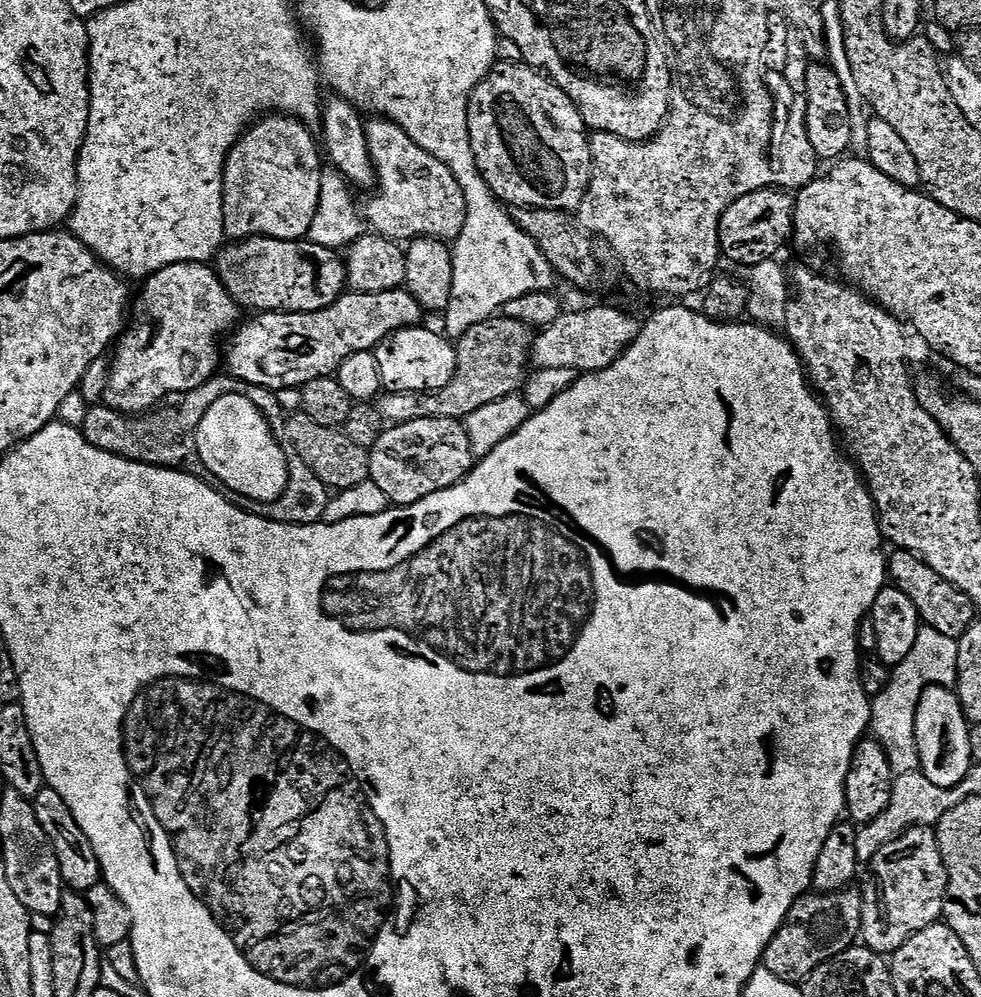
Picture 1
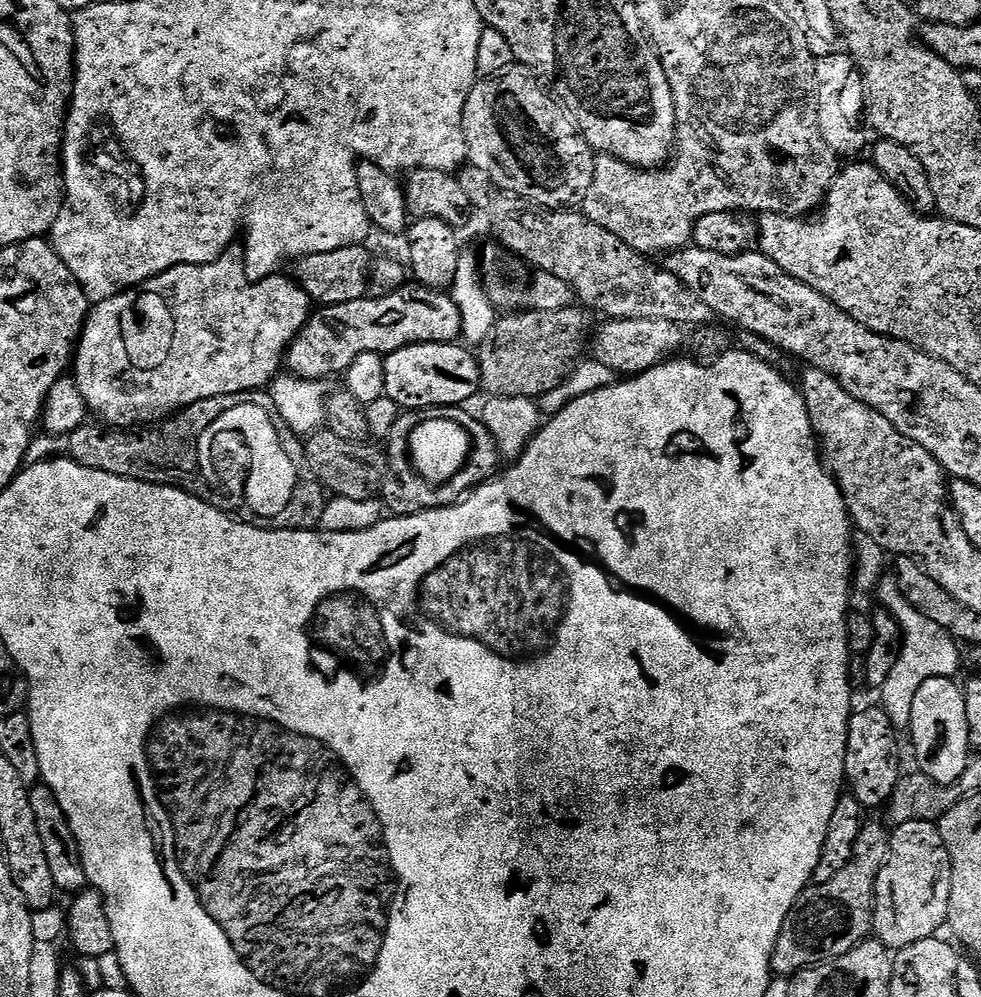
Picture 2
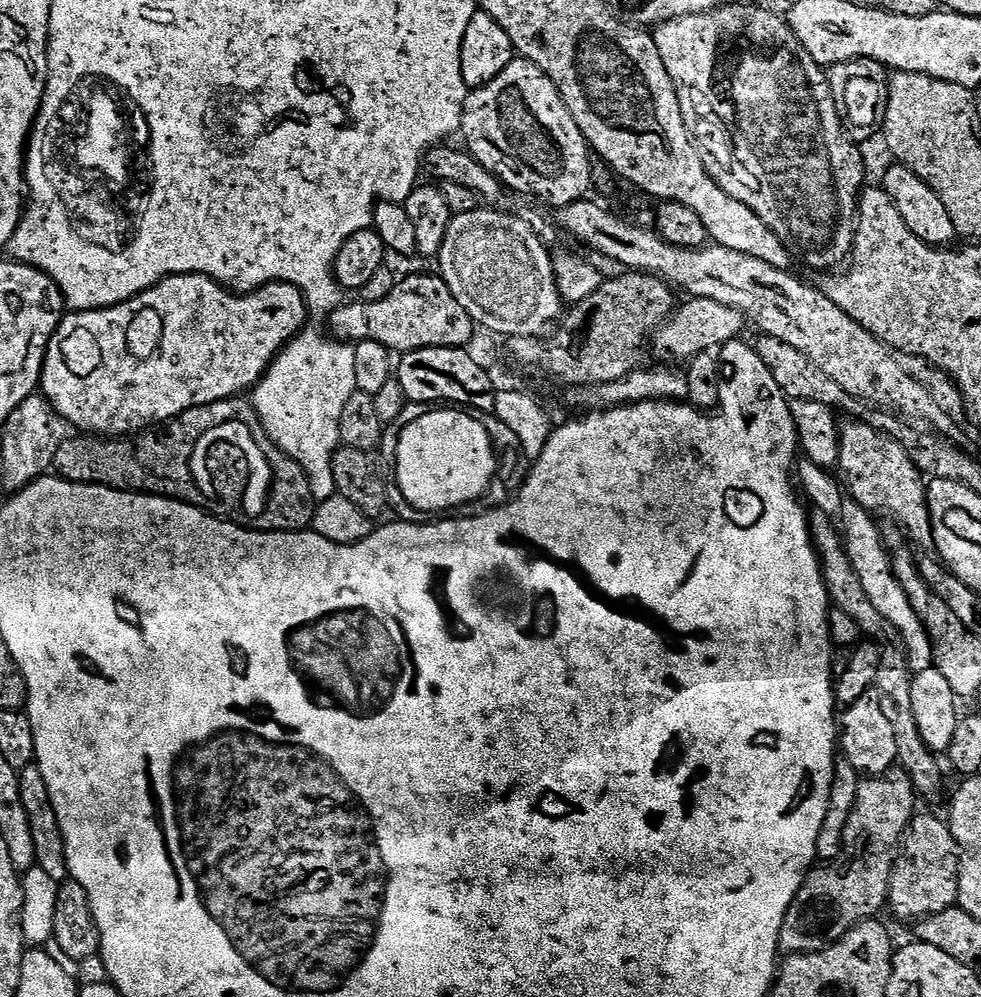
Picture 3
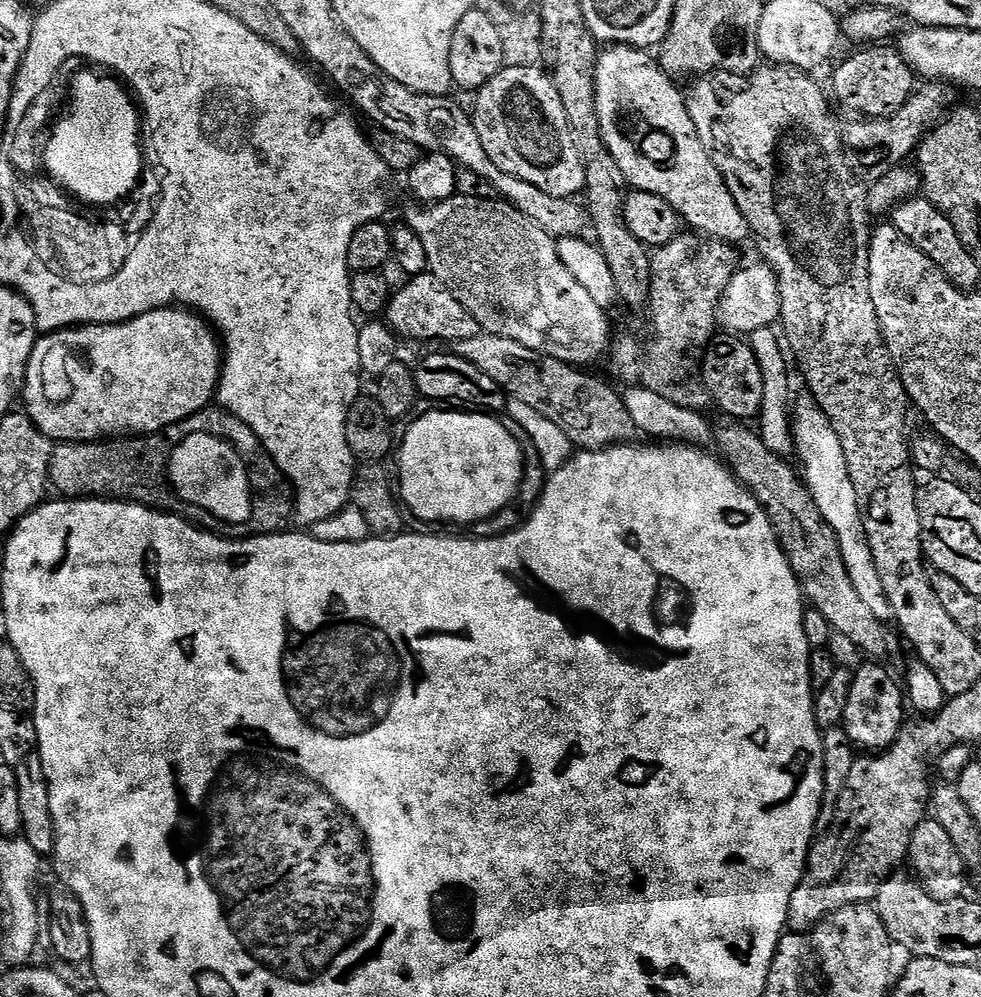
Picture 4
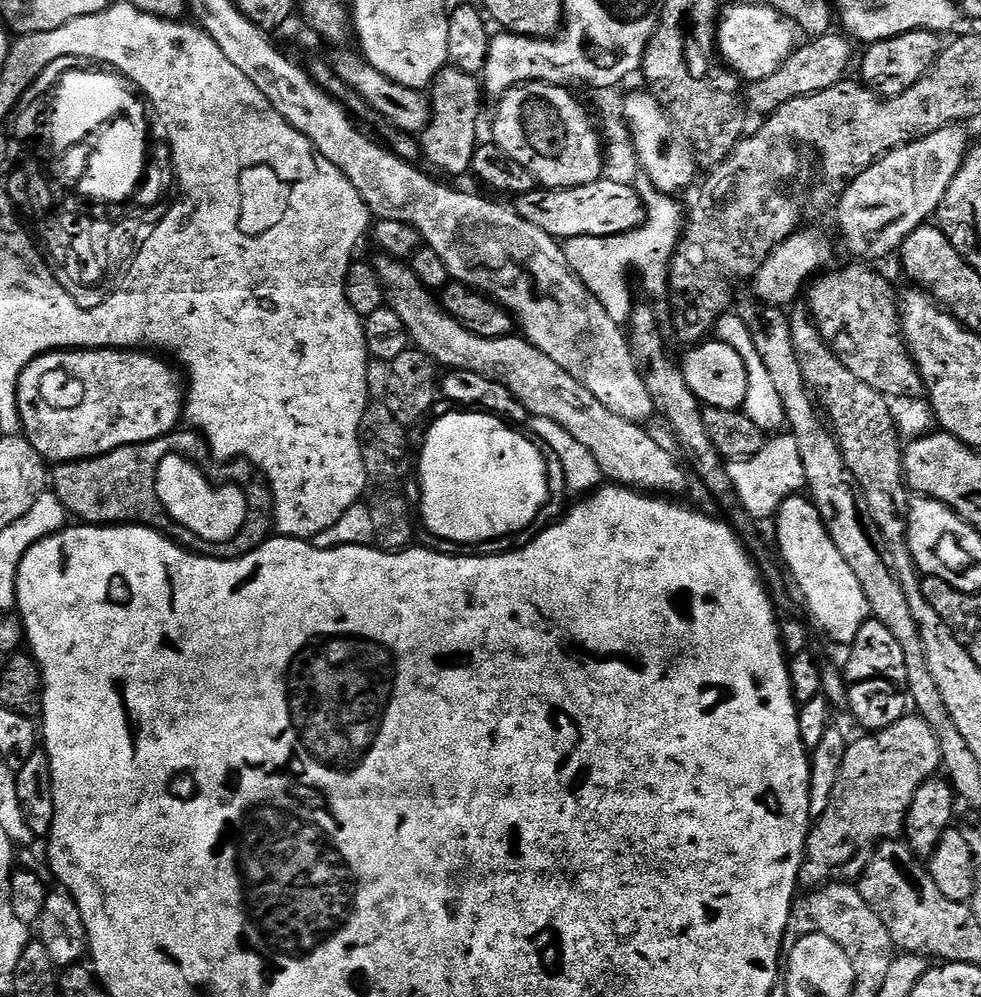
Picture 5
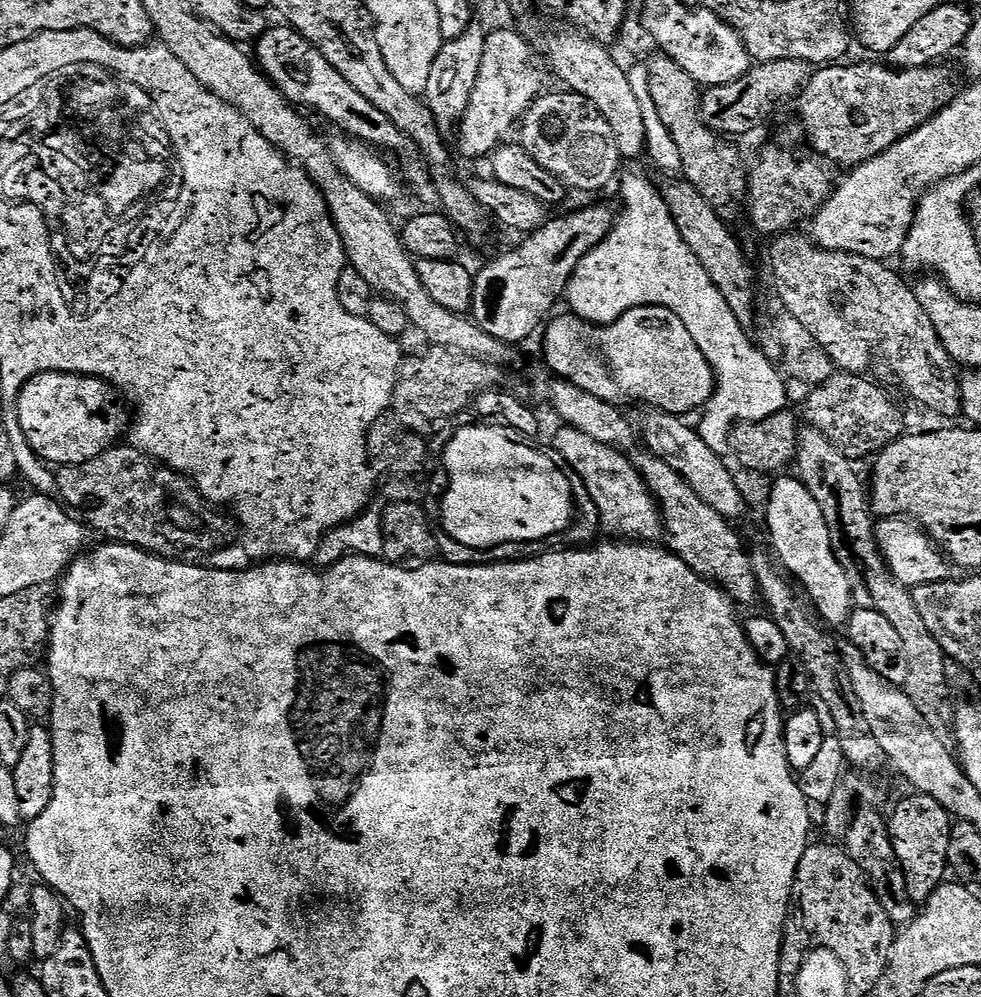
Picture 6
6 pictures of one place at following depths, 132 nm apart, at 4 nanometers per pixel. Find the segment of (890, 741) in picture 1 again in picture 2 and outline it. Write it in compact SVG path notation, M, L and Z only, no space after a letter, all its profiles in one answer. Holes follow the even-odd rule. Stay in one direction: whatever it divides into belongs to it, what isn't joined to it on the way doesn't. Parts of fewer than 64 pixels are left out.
M884 578L878 587L878 604L881 609L888 611L897 620L902 639L899 642L899 652L894 668L884 685L878 690L879 703L884 713L890 718L893 729L908 730L911 726L911 706L922 682L939 676L955 677L960 668L961 645L952 636L938 626L938 622L930 622L926 614L918 614L910 602L900 592L895 579Z

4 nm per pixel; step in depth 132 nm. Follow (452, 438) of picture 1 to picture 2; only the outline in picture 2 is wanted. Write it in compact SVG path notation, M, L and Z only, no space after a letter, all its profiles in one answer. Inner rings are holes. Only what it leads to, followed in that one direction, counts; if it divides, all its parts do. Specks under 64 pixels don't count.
M453 406L447 409L446 412L449 420L453 420L458 426L464 427L471 436L471 452L468 460L449 481L446 481L444 484L433 484L428 488L428 501L424 501L424 489L426 489L425 480L413 468L412 462L409 459L408 448L408 440L411 432L418 427L422 421L421 413L412 410L407 414L400 415L398 422L394 422L394 430L390 430L386 441L388 469L384 475L384 487L382 489L382 503L392 516L413 516L414 514L424 511L426 504L427 507L430 508L445 508L446 506L456 503L452 498L452 496L457 496L456 492L460 493L463 498L467 496L473 488L477 488L480 484L484 484L487 480L497 475L498 469L502 464L502 457L498 446L490 434L490 430L486 430L484 421L477 418L473 413L472 417L471 414L467 412L468 410L469 409L464 406Z

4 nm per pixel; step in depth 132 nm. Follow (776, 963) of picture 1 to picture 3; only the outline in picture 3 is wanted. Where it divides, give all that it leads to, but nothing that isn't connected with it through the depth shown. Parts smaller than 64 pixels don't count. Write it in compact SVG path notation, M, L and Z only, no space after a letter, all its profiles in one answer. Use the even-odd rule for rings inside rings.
M889 770L881 776L861 779L858 786L858 798L854 802L854 810L844 831L844 846L835 860L821 863L813 867L798 890L790 910L786 910L786 918L780 931L779 951L784 954L797 952L818 952L837 944L849 930L861 920L877 915L876 911L888 903L888 887L892 881L892 871L900 850L900 839L912 817L917 815L918 797L916 787L903 770Z

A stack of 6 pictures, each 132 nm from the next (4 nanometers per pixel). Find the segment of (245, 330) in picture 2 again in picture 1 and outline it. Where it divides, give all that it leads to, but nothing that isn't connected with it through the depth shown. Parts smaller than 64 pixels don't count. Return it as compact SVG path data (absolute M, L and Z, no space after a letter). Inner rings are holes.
M268 114L257 120L231 148L224 167L224 234L229 241L247 240L249 236L304 238L311 233L312 216L318 212L322 175L322 148L319 143L308 144L311 132L309 125L293 116ZM207 263L166 266L147 277L143 284L140 310L134 314L136 325L133 328L131 325L115 345L116 356L111 361L112 373L103 396L103 403L108 407L129 414L143 414L161 402L179 397L211 380L217 375L219 368L216 367L222 364L222 344L216 341L216 336L227 337L242 320L240 305L224 289L215 267Z

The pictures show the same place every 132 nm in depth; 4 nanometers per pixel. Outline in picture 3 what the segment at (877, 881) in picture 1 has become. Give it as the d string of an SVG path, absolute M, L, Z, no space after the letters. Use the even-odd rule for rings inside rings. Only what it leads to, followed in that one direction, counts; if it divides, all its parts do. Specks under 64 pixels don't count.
M917 814L900 839L900 850L888 887L887 907L892 908L900 920L924 920L956 904L959 877L960 847L947 823L941 817L939 820L936 816Z

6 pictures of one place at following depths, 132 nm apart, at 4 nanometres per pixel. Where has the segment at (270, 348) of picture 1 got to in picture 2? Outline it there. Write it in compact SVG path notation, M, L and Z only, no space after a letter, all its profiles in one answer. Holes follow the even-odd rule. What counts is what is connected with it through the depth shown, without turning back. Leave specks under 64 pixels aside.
M415 282L405 283L394 294L374 296L345 304L329 304L313 311L306 326L297 334L286 353L286 368L291 375L304 380L319 380L324 376L342 374L354 358L363 352L387 354L405 348L408 344L450 344L461 339L460 311L447 291L425 288Z

